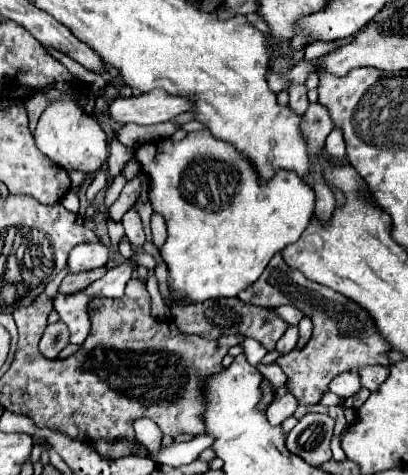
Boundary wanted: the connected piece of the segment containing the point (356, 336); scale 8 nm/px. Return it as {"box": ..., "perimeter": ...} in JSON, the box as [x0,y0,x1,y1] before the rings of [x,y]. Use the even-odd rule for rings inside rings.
{"box":[237,254,391,404],"perimeter":[[[275,254],[263,274],[237,297],[247,304],[255,304],[261,308],[293,304],[307,318],[311,318],[313,336],[309,344],[303,350],[291,352],[289,356],[279,356],[275,362],[287,374],[287,388],[301,404],[317,404],[329,382],[341,372],[357,370],[365,364],[389,366],[387,352],[391,350],[391,346],[377,332],[373,318],[343,294],[307,280],[299,270],[293,270],[287,262],[283,262],[281,254]]]}

